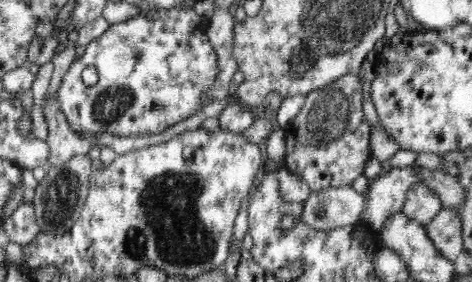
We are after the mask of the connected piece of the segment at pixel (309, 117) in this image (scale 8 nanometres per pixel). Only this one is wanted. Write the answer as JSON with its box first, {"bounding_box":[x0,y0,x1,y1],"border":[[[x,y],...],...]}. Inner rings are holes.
{"bounding_box":[282,75,372,192],"border":[[[342,75],[334,83],[308,93],[299,113],[282,128],[286,136],[284,165],[304,179],[312,192],[350,185],[364,173],[364,165],[372,156],[372,130],[362,108],[362,87],[360,77]]]}

